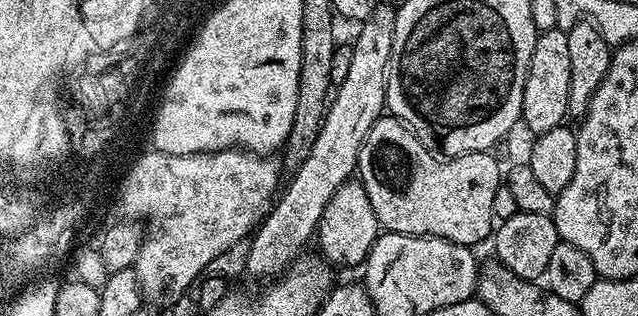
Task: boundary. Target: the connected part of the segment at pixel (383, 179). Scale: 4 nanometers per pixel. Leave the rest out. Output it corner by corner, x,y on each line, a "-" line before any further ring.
383,115
364,135
356,177
367,191
378,224
385,232
443,237
452,243
478,247
495,228
492,199
496,199
496,191
504,181
494,155
487,151
443,159
427,149
397,117

